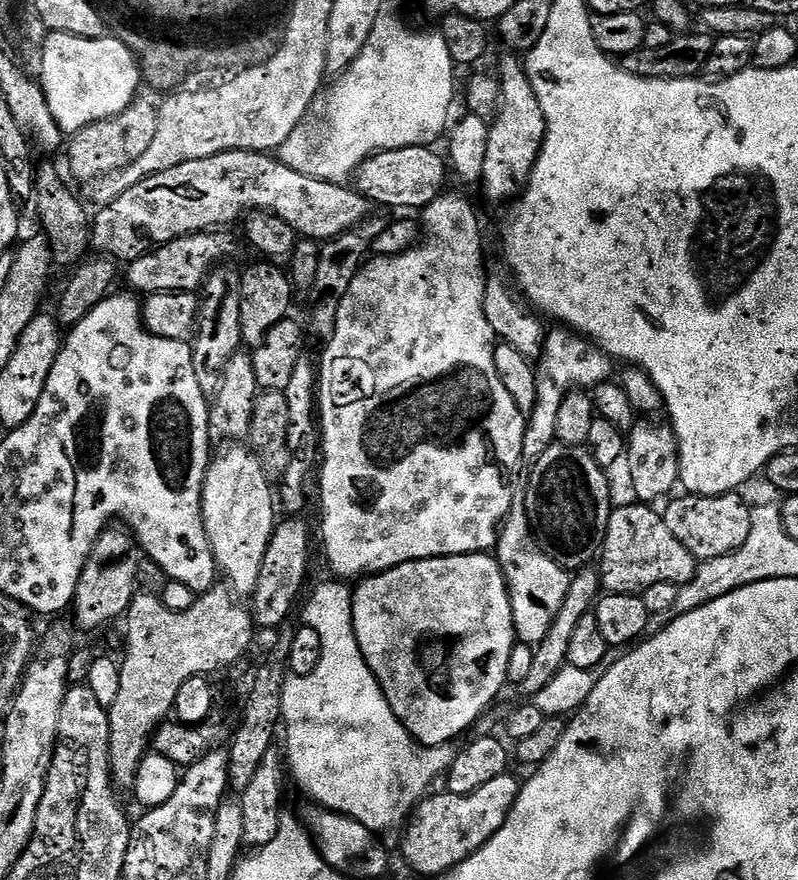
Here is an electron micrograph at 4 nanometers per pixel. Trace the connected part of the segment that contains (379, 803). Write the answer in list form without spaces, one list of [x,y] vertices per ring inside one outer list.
[[[328,578],[313,590],[304,608],[303,623],[321,635],[321,660],[312,673],[289,675],[284,681],[281,710],[282,736],[284,732],[288,739],[286,768],[291,783],[293,780],[312,799],[309,801],[313,805],[341,812],[362,822],[371,832],[384,834],[387,828],[399,829],[411,817],[416,805],[429,795],[428,787],[435,782],[436,775],[447,773],[458,748],[455,743],[427,747],[413,740],[404,729],[358,646],[352,617],[353,589],[344,584],[347,583]]]

